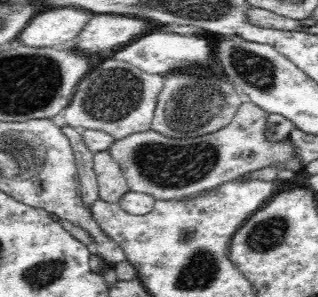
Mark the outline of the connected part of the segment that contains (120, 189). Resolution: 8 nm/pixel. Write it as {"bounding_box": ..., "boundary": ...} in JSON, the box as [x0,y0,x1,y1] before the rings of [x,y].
{"bounding_box":[93,150,132,205],"boundary":[[[109,150],[93,153],[93,168],[96,172],[100,199],[118,205],[120,199],[128,191],[132,191],[120,165]]]}

